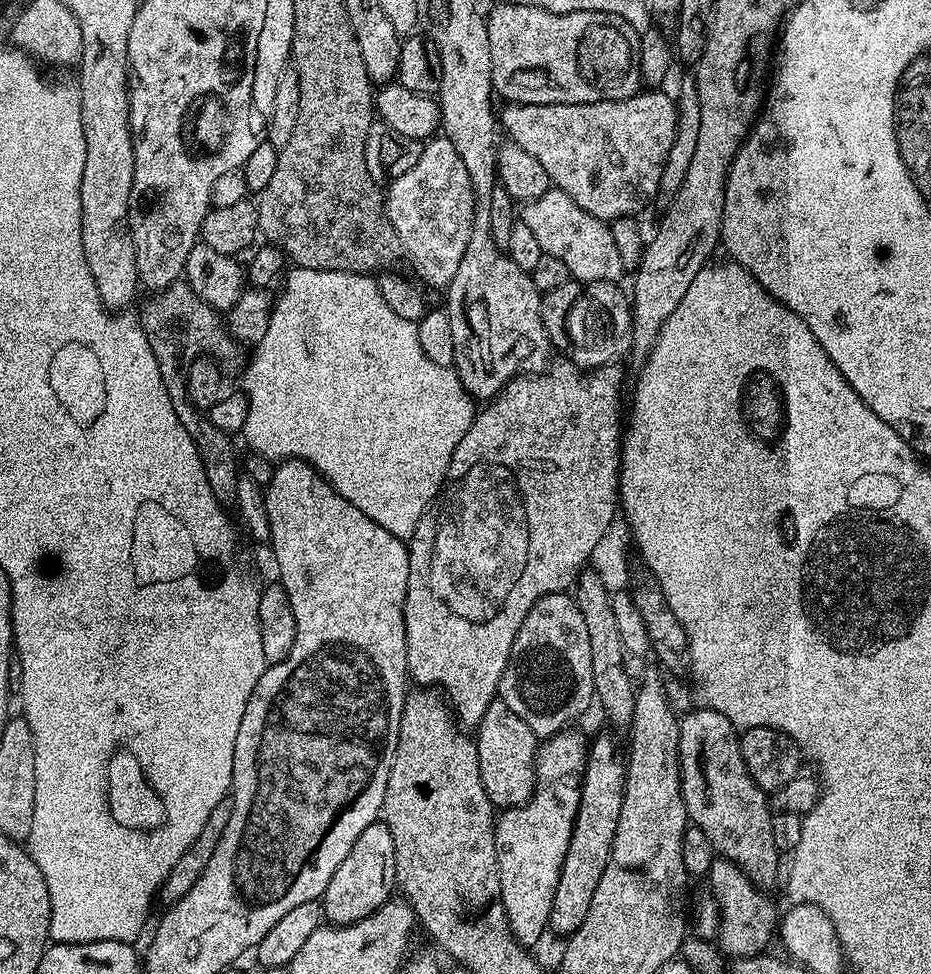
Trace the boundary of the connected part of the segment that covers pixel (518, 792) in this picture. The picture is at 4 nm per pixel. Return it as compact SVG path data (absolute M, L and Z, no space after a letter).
M497 698L488 707L486 714L482 714L482 722L474 732L474 743L482 786L492 805L507 810L525 804L536 790L538 738L534 730L530 730L530 726L526 726L526 722L522 722L522 718L518 718L518 714L514 714L514 710L510 710L504 700Z

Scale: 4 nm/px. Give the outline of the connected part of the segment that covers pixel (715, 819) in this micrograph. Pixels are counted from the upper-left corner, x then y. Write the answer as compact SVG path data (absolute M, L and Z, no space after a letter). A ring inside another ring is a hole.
M700 706L697 709L697 712L683 713L680 721L681 757L692 756L692 776L684 774L680 778L680 793L688 811L689 821L704 831L713 849L723 859L734 862L751 880L755 880L757 888L772 890L768 888L776 884L782 854L774 846L774 833L770 830L773 809L770 807L769 797L757 786L754 778L750 778L746 770L737 729L733 728L732 723L713 708Z

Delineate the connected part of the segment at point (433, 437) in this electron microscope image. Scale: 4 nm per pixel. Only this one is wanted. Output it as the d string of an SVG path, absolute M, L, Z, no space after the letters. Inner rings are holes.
M293 267L283 277L284 293L275 297L270 314L270 326L266 326L266 334L255 349L256 357L247 361L242 373L243 391L247 395L248 413L242 431L242 438L251 451L262 454L273 462L285 460L305 460L315 468L324 481L331 486L350 506L358 506L370 522L378 522L382 530L390 530L399 540L407 541L414 534L418 522L432 501L440 495L446 483L448 467L454 458L454 450L458 450L458 442L472 428L474 419L473 397L465 393L460 376L455 367L438 366L438 362L430 362L422 351L422 342L418 342L416 324L406 318L398 318L390 306L380 297L379 283L371 275L362 272L319 272L309 268Z

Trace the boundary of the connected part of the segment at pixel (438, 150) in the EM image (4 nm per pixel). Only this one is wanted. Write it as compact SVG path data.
M443 134L424 144L424 152L414 162L406 174L402 174L397 180L387 185L384 198L384 209L388 212L388 221L394 226L394 230L400 239L401 249L412 256L416 263L416 272L419 279L425 285L432 288L447 289L448 283L458 274L458 262L462 262L462 253L456 252L456 228L464 228L464 224L472 224L472 204L452 204L452 164L454 168L454 153L452 143Z

